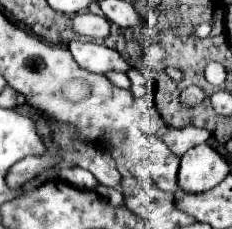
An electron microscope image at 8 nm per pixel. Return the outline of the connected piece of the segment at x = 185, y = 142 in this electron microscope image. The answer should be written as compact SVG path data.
M165 127L159 131L159 139L165 141L165 145L177 155L181 157L183 153L187 153L191 147L205 143L211 137L211 133L207 129L199 129L199 127Z

